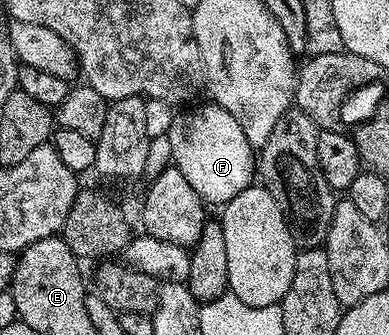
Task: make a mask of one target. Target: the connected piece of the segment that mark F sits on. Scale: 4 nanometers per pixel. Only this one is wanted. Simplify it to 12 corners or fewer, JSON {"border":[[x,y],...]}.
{"border":[[215,102],[175,113],[173,165],[207,205],[251,185],[256,152]]}

